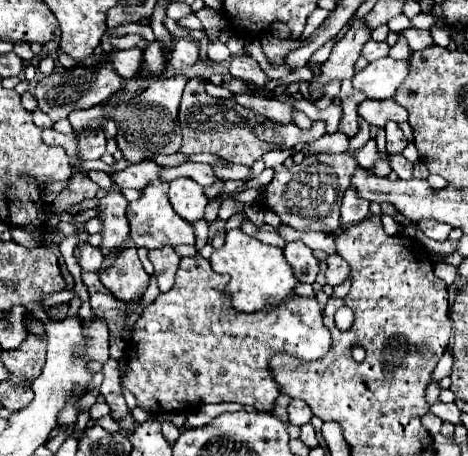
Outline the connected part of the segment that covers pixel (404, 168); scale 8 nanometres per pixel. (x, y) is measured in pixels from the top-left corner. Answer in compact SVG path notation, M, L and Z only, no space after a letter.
M393 154L389 164L391 164L393 172L395 172L401 180L409 180L409 178L413 178L413 164L411 164L409 160L405 160L401 154Z

